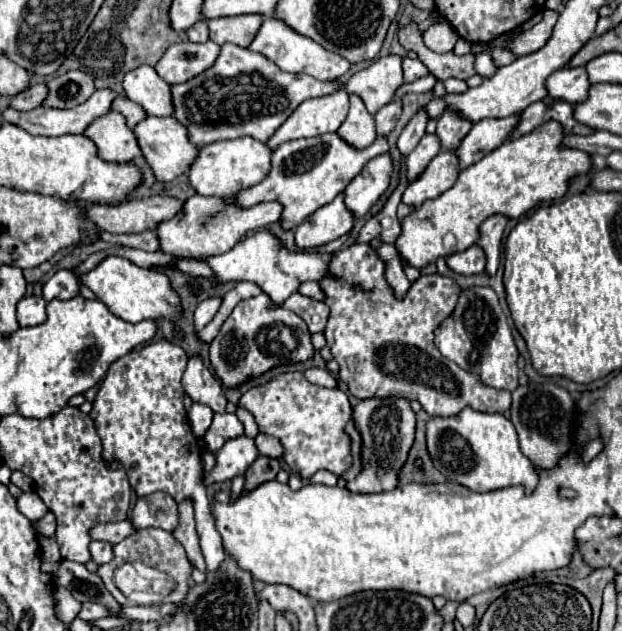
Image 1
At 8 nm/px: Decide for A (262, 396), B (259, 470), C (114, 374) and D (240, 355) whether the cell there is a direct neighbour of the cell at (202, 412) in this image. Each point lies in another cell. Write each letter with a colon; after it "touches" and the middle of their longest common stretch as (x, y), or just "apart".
A: apart
B: apart
C: touches (190, 425)
D: apart

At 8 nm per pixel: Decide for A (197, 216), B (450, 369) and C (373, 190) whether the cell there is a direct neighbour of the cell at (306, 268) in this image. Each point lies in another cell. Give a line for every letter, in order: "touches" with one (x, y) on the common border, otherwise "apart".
A: touches (235, 244)
B: touches (326, 270)
C: apart

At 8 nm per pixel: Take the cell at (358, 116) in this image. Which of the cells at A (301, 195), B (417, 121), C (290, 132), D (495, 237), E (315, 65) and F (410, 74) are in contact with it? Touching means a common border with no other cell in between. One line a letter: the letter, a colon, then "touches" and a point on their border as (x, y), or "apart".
A: touches (355, 146)
B: apart
C: touches (346, 115)
D: apart
E: apart
F: apart

